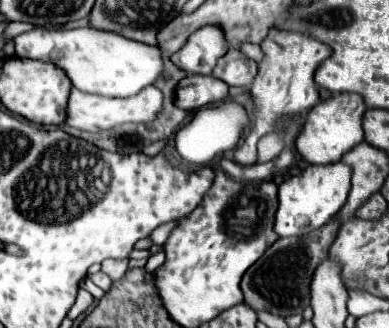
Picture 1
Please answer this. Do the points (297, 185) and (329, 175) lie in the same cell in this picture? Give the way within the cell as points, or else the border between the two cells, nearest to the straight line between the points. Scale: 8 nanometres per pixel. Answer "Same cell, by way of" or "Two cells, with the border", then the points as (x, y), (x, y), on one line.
Same cell, by way of (297, 188), (314, 197)

